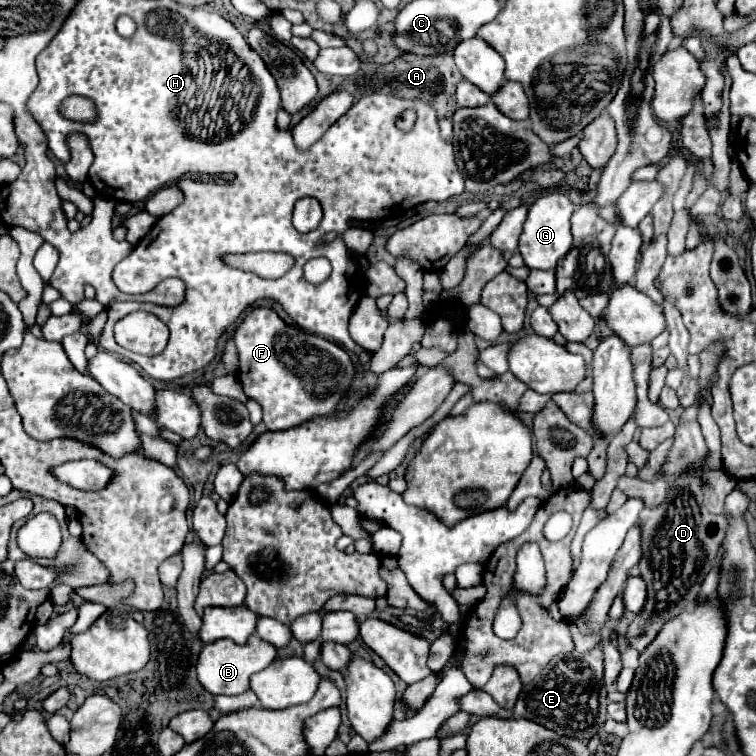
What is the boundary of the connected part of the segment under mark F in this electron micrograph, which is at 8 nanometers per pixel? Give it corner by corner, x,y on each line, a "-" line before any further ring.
256,307
246,315
234,333
234,345
238,351
238,381
246,397
262,407
262,421
268,431
284,431
314,417
332,415
356,373
348,351
286,325
268,307

